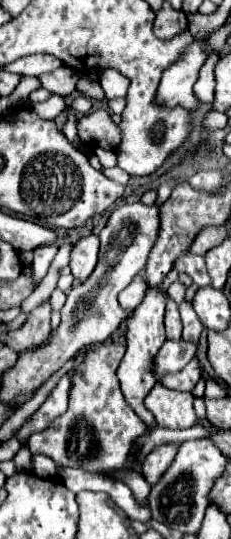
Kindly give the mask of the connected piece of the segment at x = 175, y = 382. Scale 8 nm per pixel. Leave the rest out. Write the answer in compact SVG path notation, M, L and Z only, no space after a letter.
M197 359L189 361L179 373L167 373L161 377L161 383L165 387L171 387L171 389L179 389L179 391L191 391L195 387L195 383L199 381L199 365L197 365Z

